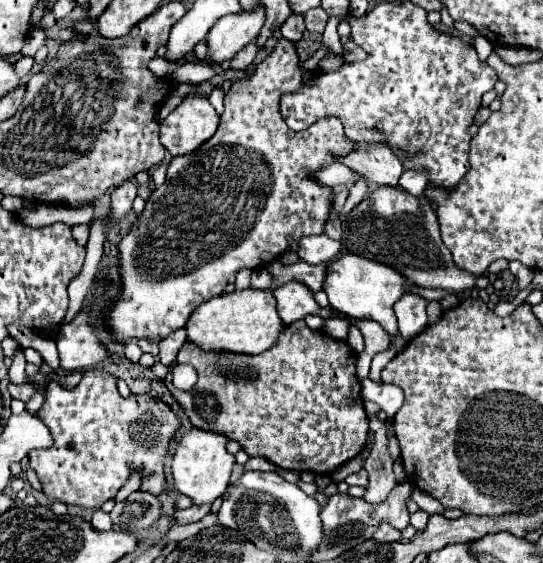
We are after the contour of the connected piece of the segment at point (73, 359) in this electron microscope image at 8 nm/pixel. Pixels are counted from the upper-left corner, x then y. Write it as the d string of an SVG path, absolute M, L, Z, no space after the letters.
M89 311L77 313L71 323L61 325L61 331L57 335L55 343L59 349L61 369L69 373L83 367L93 367L107 357L103 343L99 343L97 339L99 329L89 325L89 317Z

